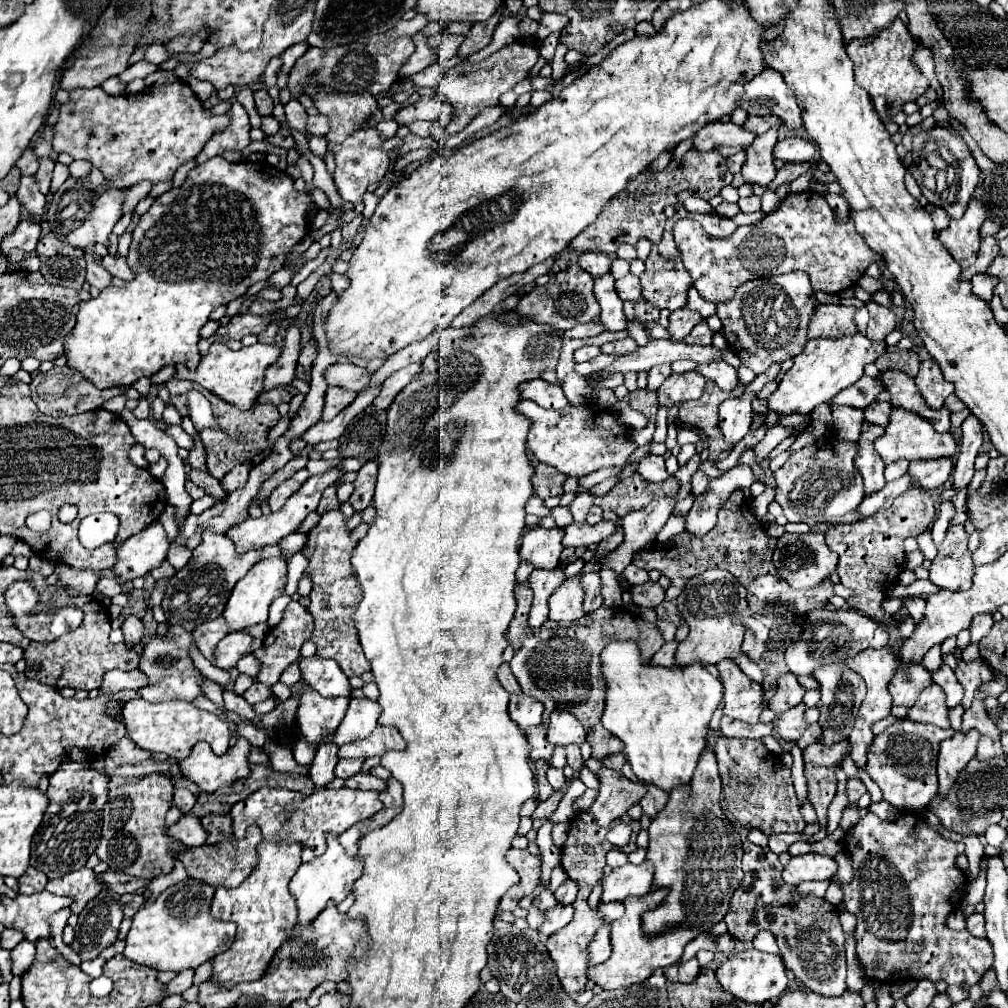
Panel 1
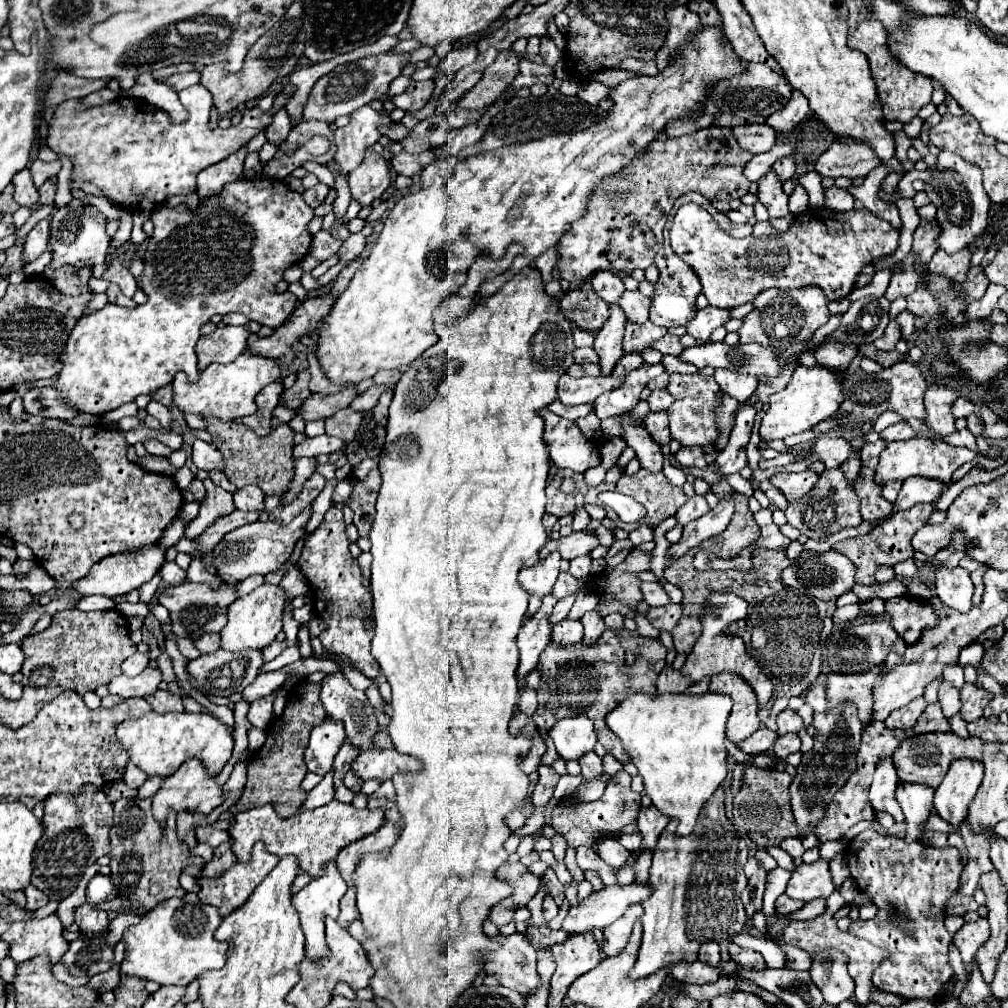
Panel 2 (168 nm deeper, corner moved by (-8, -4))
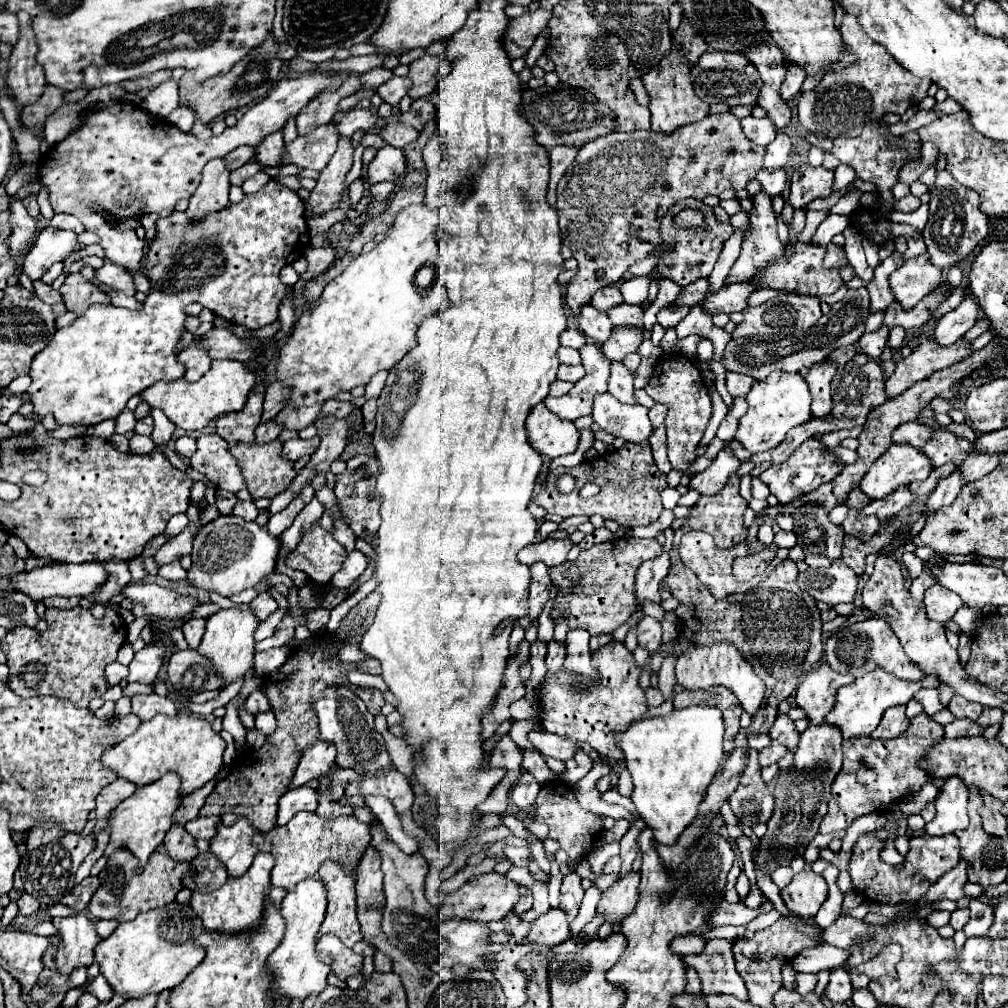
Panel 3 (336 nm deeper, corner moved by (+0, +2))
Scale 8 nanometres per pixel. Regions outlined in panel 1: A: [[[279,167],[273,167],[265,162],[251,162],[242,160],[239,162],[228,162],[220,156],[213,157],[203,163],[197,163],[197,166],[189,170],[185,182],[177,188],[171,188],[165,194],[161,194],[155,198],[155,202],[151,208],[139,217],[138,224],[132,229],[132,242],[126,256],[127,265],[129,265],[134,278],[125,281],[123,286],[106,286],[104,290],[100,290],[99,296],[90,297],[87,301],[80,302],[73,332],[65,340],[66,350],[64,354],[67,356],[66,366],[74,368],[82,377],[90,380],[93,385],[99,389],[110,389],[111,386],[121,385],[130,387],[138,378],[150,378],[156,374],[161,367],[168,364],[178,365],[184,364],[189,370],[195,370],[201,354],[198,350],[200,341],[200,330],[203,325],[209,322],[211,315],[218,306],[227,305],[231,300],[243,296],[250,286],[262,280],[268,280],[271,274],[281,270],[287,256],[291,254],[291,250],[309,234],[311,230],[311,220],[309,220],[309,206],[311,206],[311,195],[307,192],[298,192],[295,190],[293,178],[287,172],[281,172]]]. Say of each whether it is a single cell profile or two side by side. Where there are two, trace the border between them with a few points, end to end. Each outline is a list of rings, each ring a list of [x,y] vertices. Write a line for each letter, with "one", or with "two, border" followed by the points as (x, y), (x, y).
A: one

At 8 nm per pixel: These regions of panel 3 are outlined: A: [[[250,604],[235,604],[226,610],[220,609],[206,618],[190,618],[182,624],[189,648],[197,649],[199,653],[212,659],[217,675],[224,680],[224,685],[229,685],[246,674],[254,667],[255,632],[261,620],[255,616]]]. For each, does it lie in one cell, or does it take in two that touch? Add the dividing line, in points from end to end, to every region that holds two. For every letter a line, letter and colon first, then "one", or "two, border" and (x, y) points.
A: two, border (206, 618), (204, 634), (197, 648)

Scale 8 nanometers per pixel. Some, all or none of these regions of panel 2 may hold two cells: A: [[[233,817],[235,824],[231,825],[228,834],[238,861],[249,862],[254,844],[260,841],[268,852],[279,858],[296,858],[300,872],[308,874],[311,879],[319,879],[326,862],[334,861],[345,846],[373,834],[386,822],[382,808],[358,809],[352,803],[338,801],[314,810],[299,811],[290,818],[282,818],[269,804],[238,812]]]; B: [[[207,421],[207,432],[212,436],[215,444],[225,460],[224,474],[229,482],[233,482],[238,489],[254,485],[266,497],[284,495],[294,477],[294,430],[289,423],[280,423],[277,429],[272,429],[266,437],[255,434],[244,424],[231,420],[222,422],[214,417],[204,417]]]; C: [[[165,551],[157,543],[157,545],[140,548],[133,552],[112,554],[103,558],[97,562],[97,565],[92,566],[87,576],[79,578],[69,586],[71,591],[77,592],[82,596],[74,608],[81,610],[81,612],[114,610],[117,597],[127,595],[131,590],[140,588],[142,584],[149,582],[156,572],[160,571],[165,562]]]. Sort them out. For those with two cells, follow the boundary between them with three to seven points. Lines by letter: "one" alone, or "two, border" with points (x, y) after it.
A: one
B: one
C: two, border (82, 597), (96, 594), (114, 599)

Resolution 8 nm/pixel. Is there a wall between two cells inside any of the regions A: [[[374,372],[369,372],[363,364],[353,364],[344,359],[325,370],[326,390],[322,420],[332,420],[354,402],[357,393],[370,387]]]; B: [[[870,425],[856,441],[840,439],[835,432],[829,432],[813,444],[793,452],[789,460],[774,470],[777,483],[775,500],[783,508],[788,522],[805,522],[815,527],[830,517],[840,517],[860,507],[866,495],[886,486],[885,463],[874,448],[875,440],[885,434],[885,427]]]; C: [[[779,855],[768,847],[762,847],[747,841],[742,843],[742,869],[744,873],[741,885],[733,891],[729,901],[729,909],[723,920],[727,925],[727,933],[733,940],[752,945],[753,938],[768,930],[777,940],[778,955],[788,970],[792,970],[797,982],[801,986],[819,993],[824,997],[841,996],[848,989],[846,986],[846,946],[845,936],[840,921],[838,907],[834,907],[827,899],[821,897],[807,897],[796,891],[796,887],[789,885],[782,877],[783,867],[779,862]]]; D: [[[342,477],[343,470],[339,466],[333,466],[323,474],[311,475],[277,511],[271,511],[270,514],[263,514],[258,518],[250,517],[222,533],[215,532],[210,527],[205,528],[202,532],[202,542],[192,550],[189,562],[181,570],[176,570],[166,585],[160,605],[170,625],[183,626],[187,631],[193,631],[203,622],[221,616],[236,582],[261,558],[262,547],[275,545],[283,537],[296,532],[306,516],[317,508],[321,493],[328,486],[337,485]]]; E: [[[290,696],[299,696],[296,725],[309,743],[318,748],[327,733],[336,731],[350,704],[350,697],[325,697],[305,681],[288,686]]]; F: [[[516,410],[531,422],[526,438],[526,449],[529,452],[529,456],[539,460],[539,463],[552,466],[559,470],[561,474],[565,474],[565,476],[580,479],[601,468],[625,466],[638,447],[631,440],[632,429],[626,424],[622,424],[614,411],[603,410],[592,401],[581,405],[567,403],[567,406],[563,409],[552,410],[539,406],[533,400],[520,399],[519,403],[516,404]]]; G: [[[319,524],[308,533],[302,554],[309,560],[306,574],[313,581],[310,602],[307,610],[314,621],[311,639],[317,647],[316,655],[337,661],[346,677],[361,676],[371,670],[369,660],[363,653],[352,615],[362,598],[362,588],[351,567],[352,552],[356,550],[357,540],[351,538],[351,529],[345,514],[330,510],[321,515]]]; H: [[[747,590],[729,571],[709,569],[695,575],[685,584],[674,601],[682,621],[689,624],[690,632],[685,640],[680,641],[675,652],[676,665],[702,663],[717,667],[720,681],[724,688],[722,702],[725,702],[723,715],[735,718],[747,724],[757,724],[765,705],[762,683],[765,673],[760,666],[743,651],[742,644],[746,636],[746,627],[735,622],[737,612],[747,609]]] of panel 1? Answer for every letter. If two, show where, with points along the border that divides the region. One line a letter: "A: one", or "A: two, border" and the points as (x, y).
A: two, border (328, 386), (339, 385), (352, 389), (356, 393)
B: two, border (857, 440), (858, 450), (853, 463), (861, 476), (866, 494)
C: one
D: two, border (226, 531), (238, 552), (252, 548), (261, 549)
E: one
F: one
G: one
H: two, border (716, 665), (722, 659), (728, 658), (751, 679), (761, 683)

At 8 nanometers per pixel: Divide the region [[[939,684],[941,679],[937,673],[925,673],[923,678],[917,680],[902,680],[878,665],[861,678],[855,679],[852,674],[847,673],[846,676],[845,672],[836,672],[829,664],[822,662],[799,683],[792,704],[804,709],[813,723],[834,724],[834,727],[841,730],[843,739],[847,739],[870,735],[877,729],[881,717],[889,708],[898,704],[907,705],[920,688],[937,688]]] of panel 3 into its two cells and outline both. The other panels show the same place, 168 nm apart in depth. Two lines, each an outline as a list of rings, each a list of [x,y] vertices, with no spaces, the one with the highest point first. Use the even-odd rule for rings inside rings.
[[[822,662],[802,679],[792,701],[804,709],[813,723],[824,723],[825,717],[833,710],[837,691],[854,681],[852,674],[839,673],[829,664]]]
[[[877,665],[874,670],[865,673],[861,678],[854,679],[852,683],[842,686],[837,691],[835,707],[825,717],[824,722],[838,727],[842,732],[843,739],[867,736],[877,729],[881,717],[889,708],[898,704],[907,705],[907,702],[913,699],[920,688],[937,688],[939,684],[941,684],[941,679],[937,673],[925,673],[923,678],[917,680],[902,680]]]

